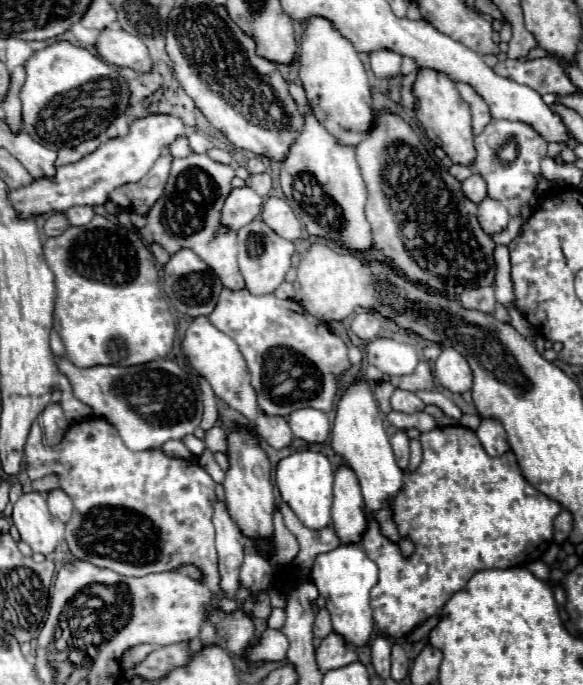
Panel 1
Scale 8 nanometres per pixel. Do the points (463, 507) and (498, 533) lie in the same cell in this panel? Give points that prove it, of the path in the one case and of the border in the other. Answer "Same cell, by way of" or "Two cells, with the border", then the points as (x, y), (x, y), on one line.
Same cell, by way of (471, 523), (494, 532)

